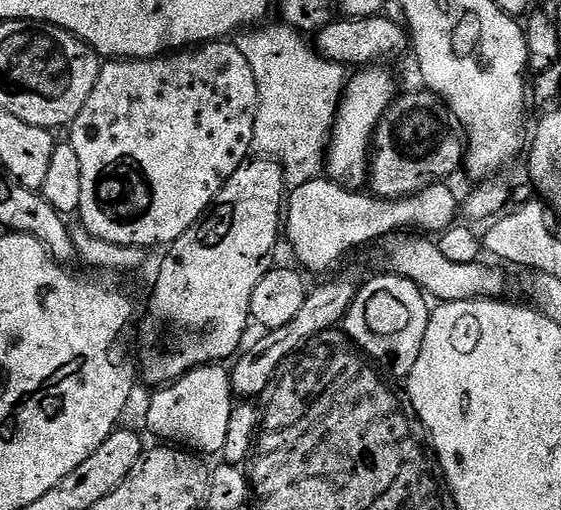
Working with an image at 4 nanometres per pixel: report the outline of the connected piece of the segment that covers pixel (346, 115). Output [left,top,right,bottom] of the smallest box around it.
[325,67,396,187]

